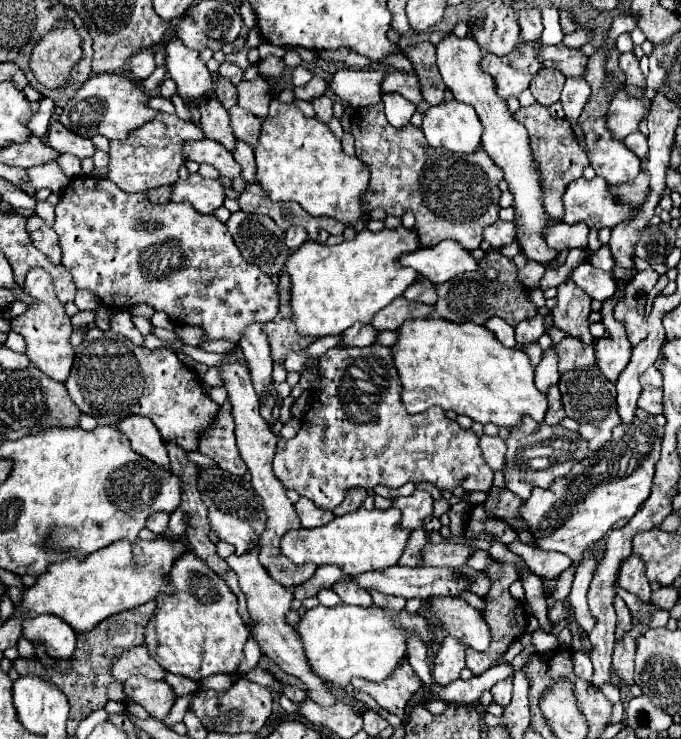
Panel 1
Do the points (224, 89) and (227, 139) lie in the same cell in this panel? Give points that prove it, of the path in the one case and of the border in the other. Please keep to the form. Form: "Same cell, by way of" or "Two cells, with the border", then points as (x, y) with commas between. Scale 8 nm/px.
Two cells, with the border (214, 93), (215, 96), (219, 99), (219, 102), (221, 102), (221, 104), (229, 111)

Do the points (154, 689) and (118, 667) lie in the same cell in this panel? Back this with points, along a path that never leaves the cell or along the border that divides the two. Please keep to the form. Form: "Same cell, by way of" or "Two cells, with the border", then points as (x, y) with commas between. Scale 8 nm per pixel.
Two cells, with the border (124, 683), (131, 676), (136, 675), (143, 675), (147, 678), (150, 678), (151, 680), (164, 680)

